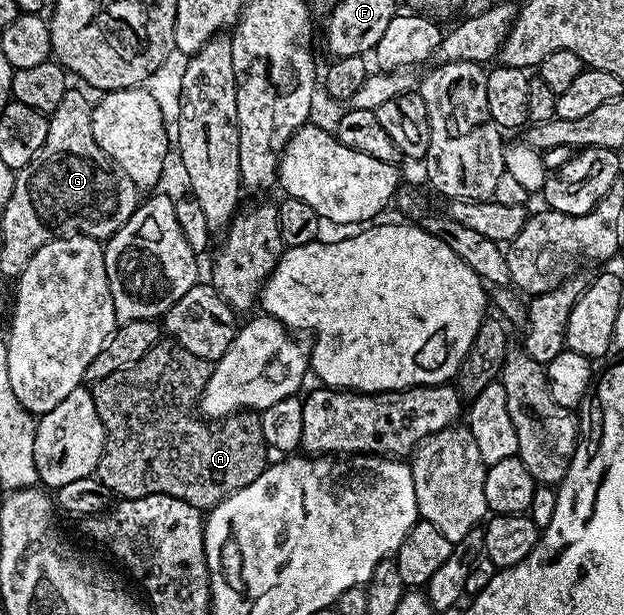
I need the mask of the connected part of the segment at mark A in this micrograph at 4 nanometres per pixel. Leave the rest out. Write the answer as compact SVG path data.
M160 340L136 364L104 380L93 383L92 408L98 414L106 443L98 462L96 477L109 488L111 495L123 498L149 499L149 494L163 494L166 500L181 500L187 507L195 506L201 512L235 494L240 488L252 484L256 476L266 471L267 444L262 435L261 421L253 413L239 412L218 421L210 421L197 413L190 414L186 406L177 406L178 401L199 401L206 381L210 379L211 363L200 356L192 356L180 343Z

